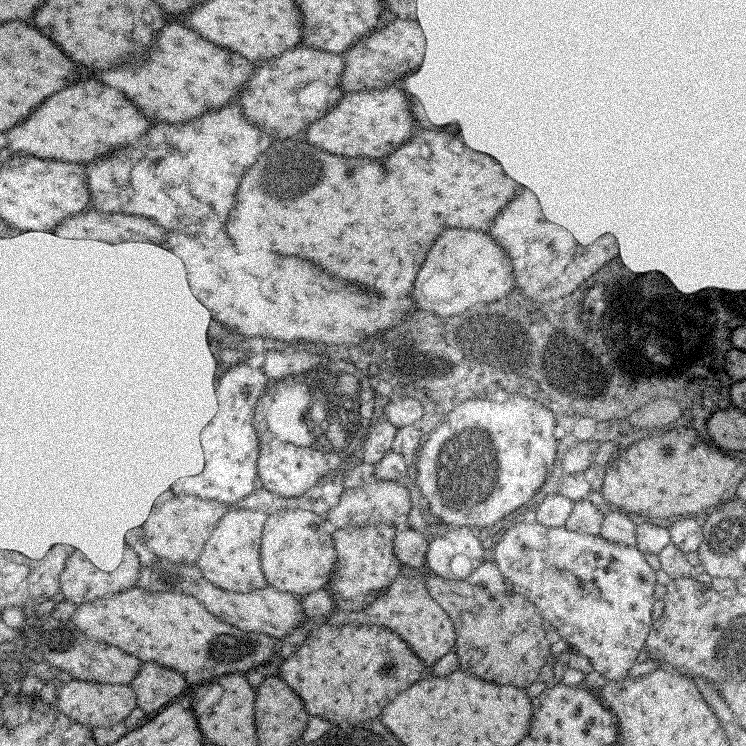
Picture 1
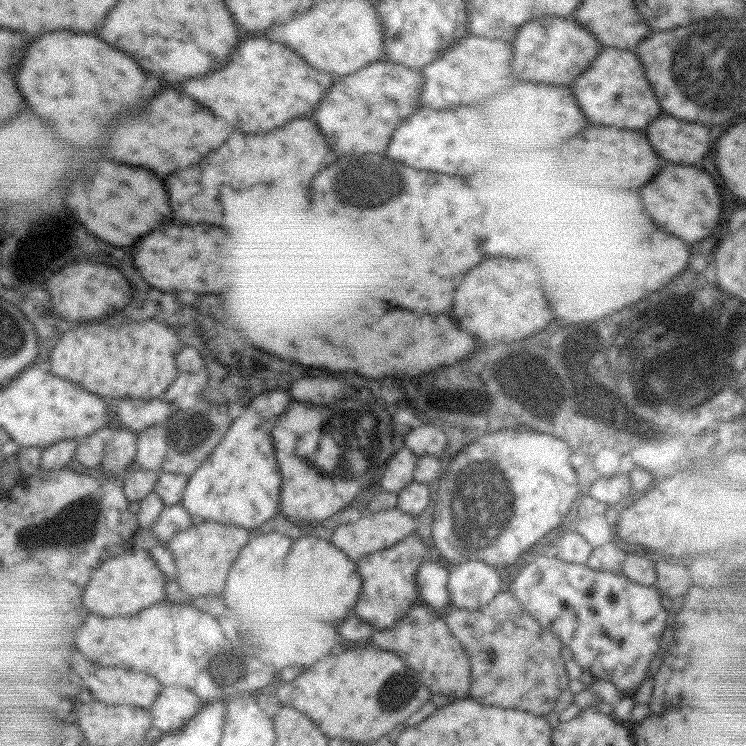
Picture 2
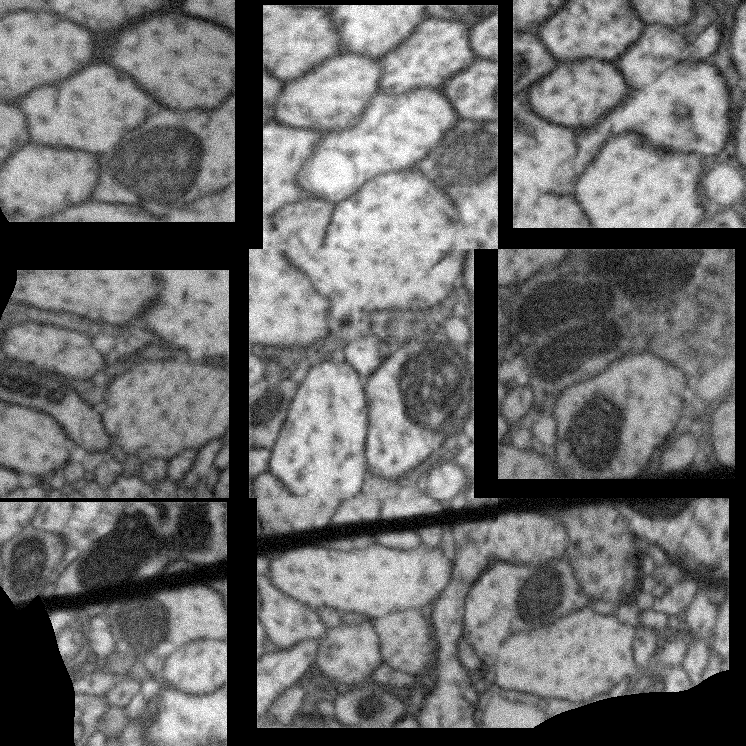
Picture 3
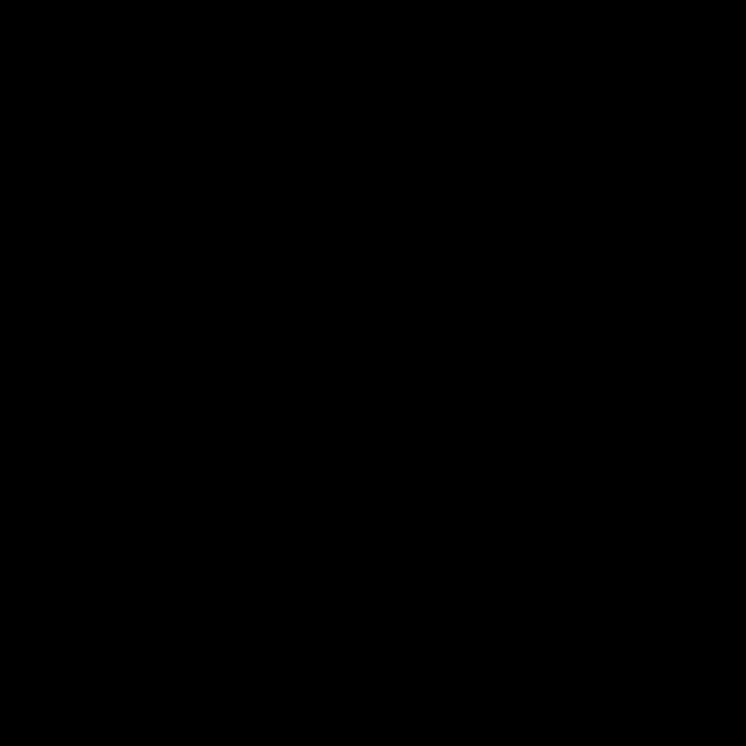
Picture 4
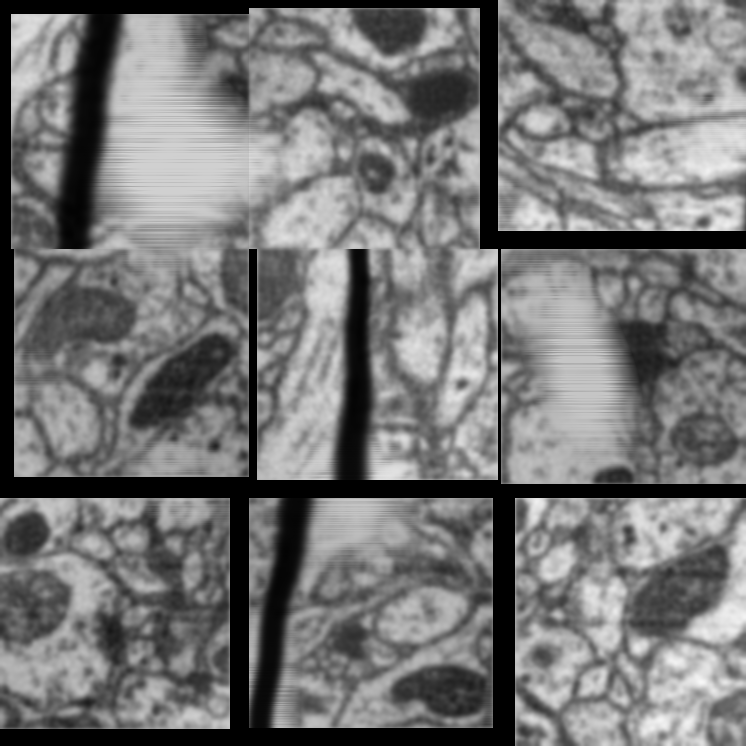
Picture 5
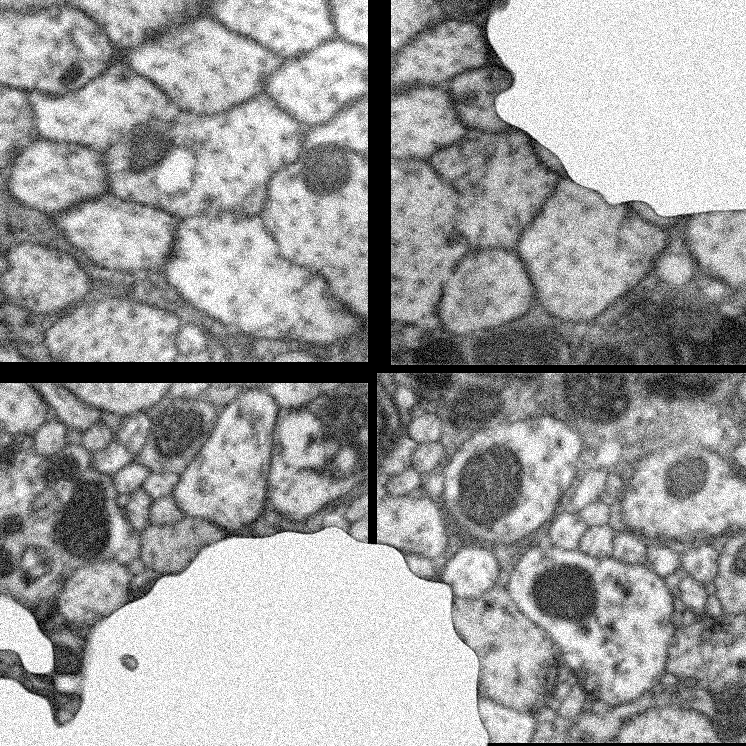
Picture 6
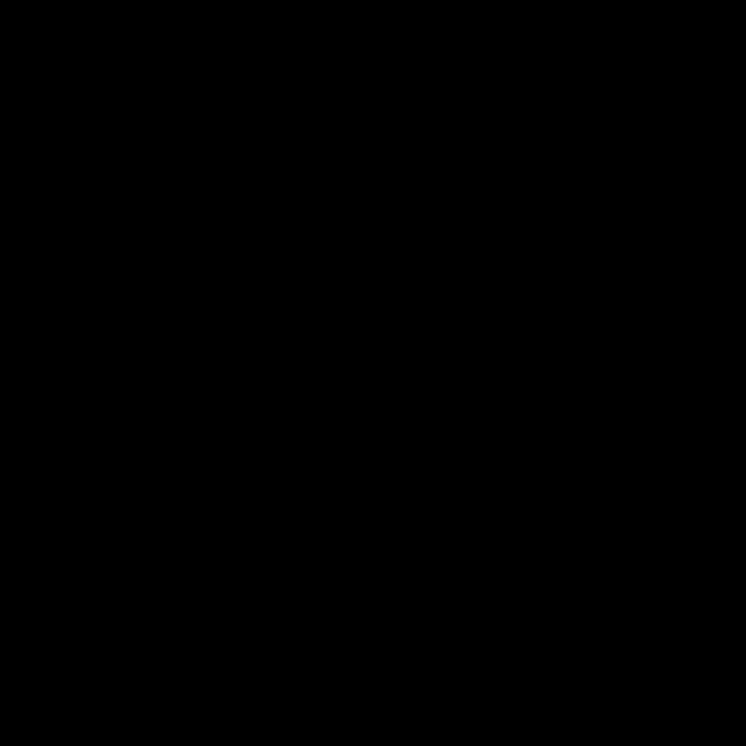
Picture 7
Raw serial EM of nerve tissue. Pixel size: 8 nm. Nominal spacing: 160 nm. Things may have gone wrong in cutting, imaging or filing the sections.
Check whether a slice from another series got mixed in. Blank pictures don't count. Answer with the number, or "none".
5

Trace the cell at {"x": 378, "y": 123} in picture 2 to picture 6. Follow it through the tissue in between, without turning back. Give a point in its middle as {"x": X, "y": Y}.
{"x": 312, "y": 88}

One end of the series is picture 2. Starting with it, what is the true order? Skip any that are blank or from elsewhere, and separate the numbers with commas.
2, 1, 6, 3

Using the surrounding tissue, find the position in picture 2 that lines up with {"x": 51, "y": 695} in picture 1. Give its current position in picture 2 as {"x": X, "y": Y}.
{"x": 61, "y": 709}

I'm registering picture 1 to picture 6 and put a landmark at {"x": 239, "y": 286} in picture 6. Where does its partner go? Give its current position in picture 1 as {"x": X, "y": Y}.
{"x": 220, "y": 279}

